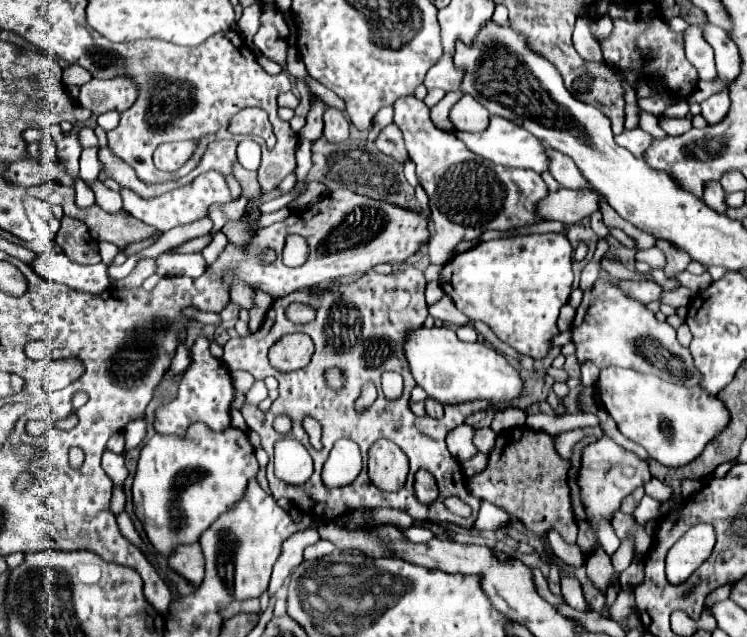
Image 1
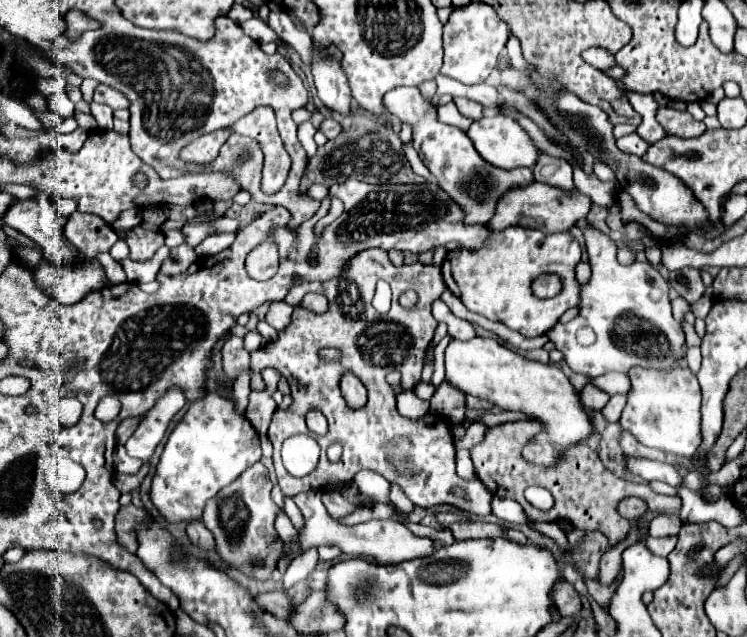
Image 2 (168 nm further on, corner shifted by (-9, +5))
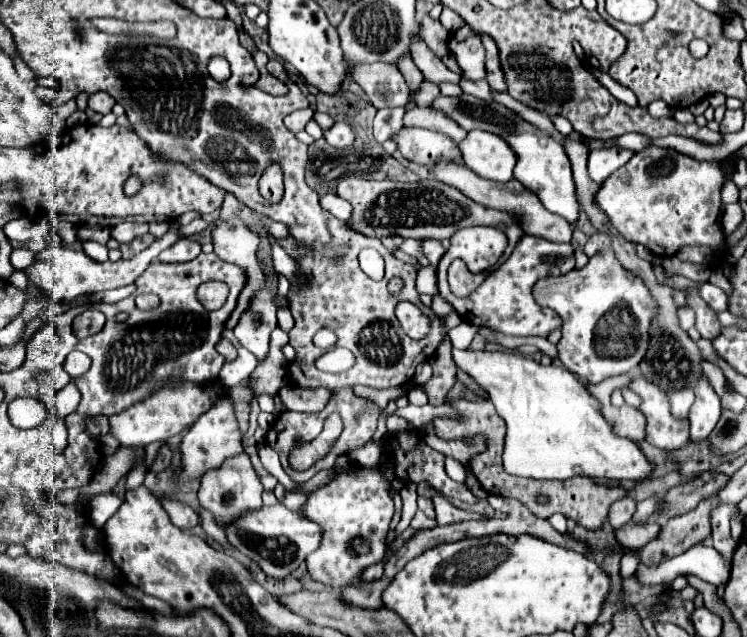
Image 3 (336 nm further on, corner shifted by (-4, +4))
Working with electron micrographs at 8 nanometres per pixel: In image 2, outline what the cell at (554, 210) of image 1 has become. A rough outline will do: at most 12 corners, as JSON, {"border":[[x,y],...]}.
{"border":[[532,181],[496,203],[492,231],[510,225],[566,233],[592,199]]}

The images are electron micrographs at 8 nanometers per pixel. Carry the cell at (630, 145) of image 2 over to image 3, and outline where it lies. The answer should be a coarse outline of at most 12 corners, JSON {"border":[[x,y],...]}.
{"border":[[627,148],[589,152],[589,178],[603,184],[635,152]]}

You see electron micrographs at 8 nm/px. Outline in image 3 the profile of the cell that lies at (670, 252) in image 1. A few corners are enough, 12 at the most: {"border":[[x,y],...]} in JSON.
{"border":[[687,288],[687,306],[695,310],[695,328],[713,340],[721,324],[697,288]]}

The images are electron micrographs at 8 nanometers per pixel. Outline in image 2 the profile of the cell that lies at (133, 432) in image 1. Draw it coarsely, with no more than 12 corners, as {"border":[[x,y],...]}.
{"border":[[176,389],[144,413],[126,453],[140,461],[154,455],[170,419],[184,407]]}

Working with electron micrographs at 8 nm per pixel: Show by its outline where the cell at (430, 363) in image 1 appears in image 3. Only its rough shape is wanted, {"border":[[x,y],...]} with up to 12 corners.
{"border":[[453,348],[507,422],[513,476],[647,480],[563,366]]}

